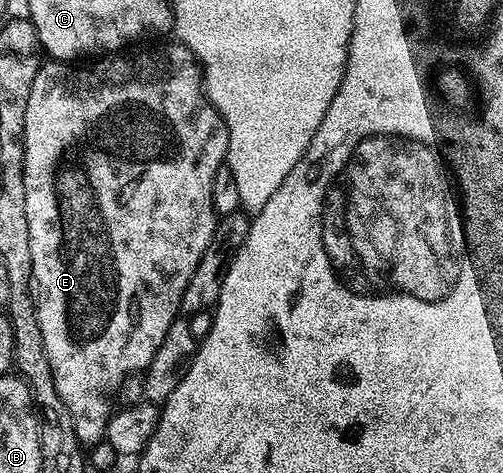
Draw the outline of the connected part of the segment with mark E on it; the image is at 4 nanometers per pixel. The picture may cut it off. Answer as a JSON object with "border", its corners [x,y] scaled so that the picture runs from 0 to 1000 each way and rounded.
{"border":[[[360,87],[340,89],[326,106],[302,106],[302,114],[270,114],[270,123],[229,123],[201,131],[199,140],[179,148],[143,148],[123,140],[85,140],[68,161],[68,178],[60,186],[60,211],[52,220],[52,279],[48,281],[48,378],[52,381],[52,474],[60,474],[60,541],[64,543],[64,592],[68,598],[68,636],[76,693],[83,693],[83,719],[91,719],[91,753],[99,753],[99,778],[107,795],[107,820],[115,820],[115,837],[123,854],[139,871],[139,888],[147,896],[147,913],[155,913],[155,930],[169,945],[181,947],[195,934],[209,932],[215,915],[215,890],[227,873],[223,839],[239,825],[239,814],[252,803],[254,791],[276,793],[292,782],[294,772],[308,757],[308,746],[330,712],[338,685],[346,685],[360,662],[358,636],[362,617],[370,617],[370,600],[378,600],[378,584],[386,584],[386,567],[394,567],[394,550],[402,550],[402,533],[417,516],[429,488],[433,455],[421,429],[421,400],[425,397],[425,364],[447,349],[453,332],[453,273],[445,249],[429,226],[421,222],[406,186],[406,152],[398,129],[378,110],[378,101]]]}

